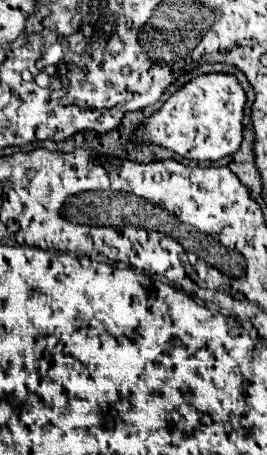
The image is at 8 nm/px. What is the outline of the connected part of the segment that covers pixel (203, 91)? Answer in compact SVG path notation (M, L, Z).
M201 74L179 88L129 136L131 144L169 148L183 158L219 160L241 146L245 92L233 74Z

